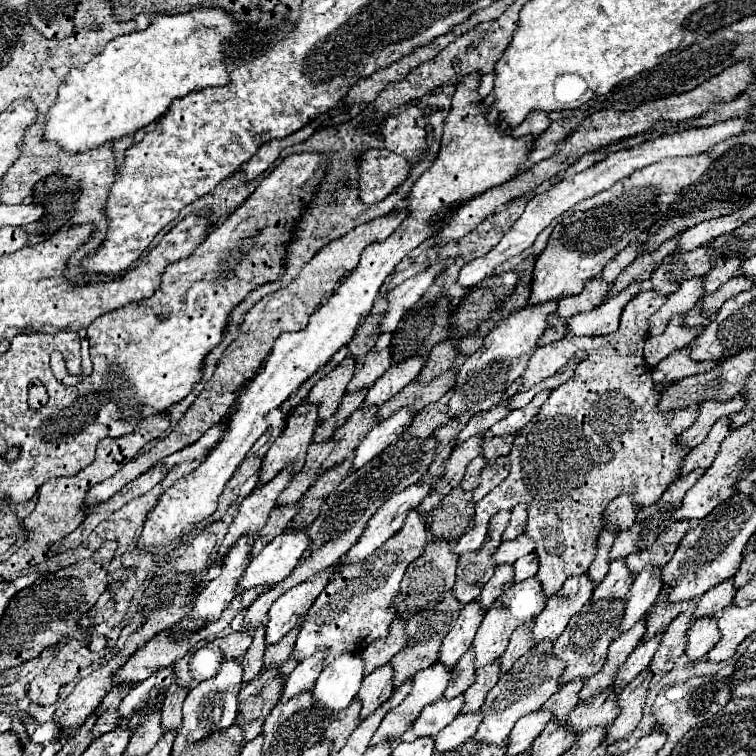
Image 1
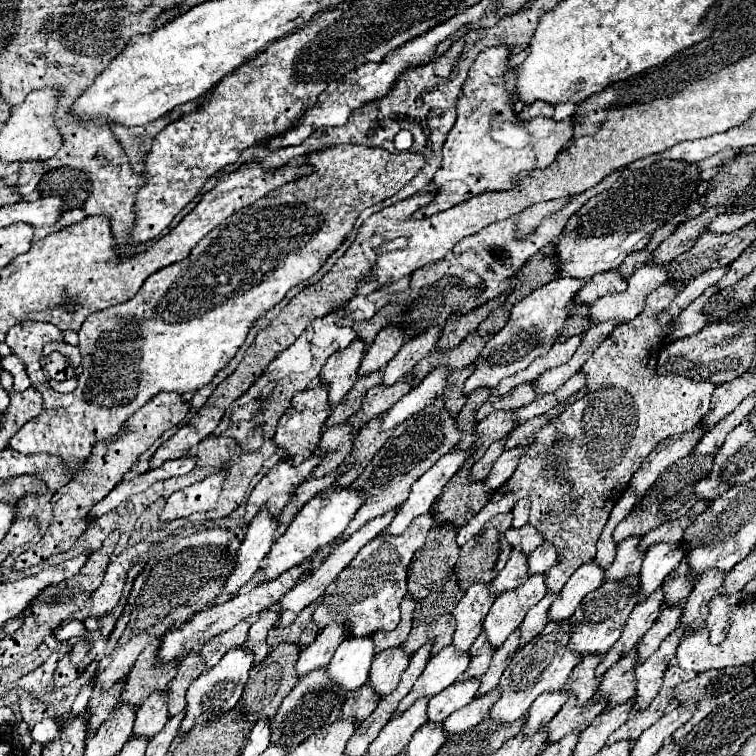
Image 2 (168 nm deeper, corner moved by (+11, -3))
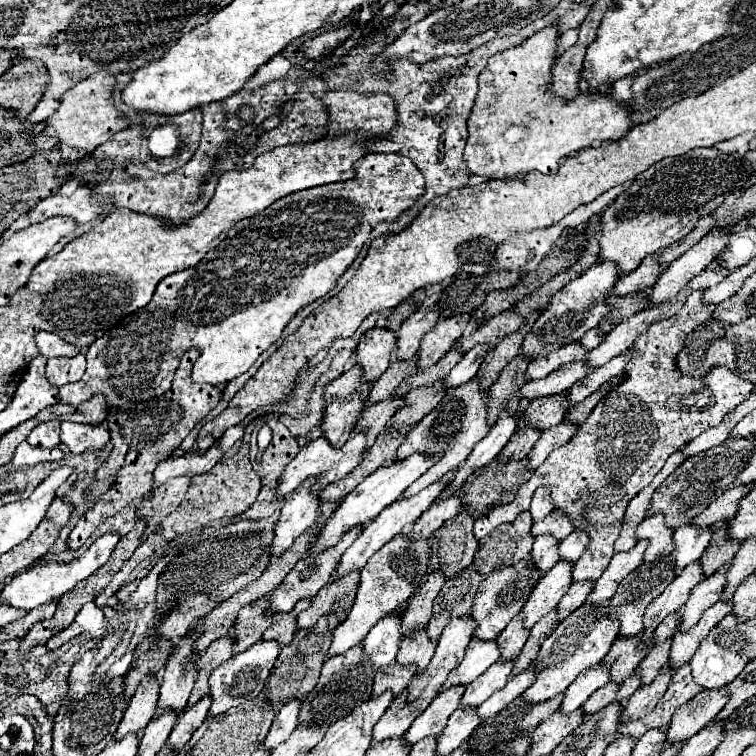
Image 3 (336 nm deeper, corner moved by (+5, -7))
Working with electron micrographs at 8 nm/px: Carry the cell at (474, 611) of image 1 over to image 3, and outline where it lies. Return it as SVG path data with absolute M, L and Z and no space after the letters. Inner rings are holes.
M531 557L521 559L519 563L509 565L509 567L499 567L491 575L487 575L487 579L477 589L475 605L473 605L473 611L471 611L471 615L475 617L475 621L479 625L477 631L475 631L475 637L479 637L479 639L495 639L507 627L507 623L523 609L527 597L531 595L533 587L539 583L539 579L543 575L545 573L539 571L533 565Z

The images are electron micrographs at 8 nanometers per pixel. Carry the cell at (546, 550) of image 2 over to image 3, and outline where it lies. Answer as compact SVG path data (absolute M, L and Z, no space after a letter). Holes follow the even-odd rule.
M575 529L569 537L565 537L561 541L559 555L561 555L561 559L567 559L567 561L575 563L583 555L587 545L589 545L589 535L583 533L583 529Z

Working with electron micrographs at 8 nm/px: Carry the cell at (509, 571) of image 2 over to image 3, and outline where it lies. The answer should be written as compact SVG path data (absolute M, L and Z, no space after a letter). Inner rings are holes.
M539 535L535 537L535 543L533 543L533 551L531 551L531 557L533 561L537 563L537 567L541 571L549 571L553 565L559 563L559 539L555 539L553 535Z

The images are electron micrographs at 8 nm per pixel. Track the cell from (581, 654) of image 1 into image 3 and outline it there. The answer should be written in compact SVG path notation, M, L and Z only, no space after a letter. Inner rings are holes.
M661 557L657 561L649 561L649 563L643 563L639 565L639 569L635 569L625 581L623 585L619 585L617 593L613 599L609 599L607 603L607 613L611 613L613 617L619 617L621 621L621 629L619 629L619 635L623 637L633 637L633 635L639 635L643 631L643 613L647 609L647 605L659 597L665 587L677 577L677 567L673 563L673 557Z

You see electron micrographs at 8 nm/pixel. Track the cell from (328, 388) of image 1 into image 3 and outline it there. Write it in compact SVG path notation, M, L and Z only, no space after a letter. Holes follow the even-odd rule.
M373 327L371 331L367 331L363 337L361 337L361 343L357 347L357 363L363 365L363 373L369 381L377 381L385 371L387 367L391 365L391 361L395 359L395 349L397 349L397 333L391 331L391 329L385 329L385 327Z

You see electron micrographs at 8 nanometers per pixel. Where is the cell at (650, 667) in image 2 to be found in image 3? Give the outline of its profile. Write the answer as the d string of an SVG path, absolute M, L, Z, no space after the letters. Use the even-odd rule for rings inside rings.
M717 601L715 605L709 607L709 611L703 613L703 617L699 619L695 627L687 631L677 631L673 637L673 645L671 645L669 665L673 669L679 669L685 663L689 663L689 659L695 655L699 643L707 637L707 633L719 623L719 619L723 619L731 611L733 611L733 601Z

